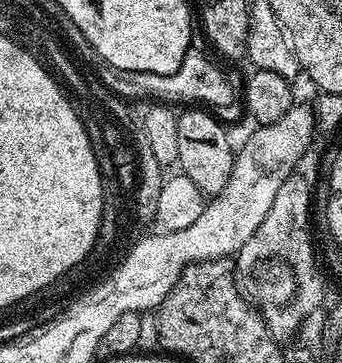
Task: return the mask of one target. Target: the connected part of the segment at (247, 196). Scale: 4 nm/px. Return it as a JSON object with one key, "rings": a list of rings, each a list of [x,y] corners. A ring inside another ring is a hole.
{"rings":[[[299,104],[292,105],[291,110],[281,116],[281,120],[256,125],[256,130],[244,140],[243,147],[238,147],[233,172],[222,193],[204,205],[201,216],[197,216],[197,220],[193,220],[193,224],[184,230],[152,232],[148,239],[139,238],[136,248],[153,252],[163,250],[163,260],[165,252],[167,258],[173,258],[177,252],[187,250],[189,254],[183,254],[183,260],[190,260],[192,264],[203,262],[205,254],[207,262],[212,264],[218,263],[218,258],[238,255],[249,236],[261,228],[261,220],[269,216],[269,208],[273,208],[273,199],[277,197],[281,184],[285,184],[290,174],[296,173],[298,166],[295,165],[302,160],[303,153],[315,138],[315,126],[316,111]]]}

